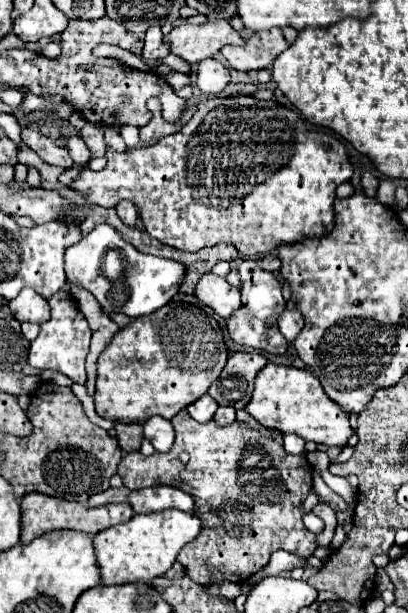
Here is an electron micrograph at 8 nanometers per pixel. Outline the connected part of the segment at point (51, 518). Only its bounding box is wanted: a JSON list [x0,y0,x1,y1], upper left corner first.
[19,493,133,543]

